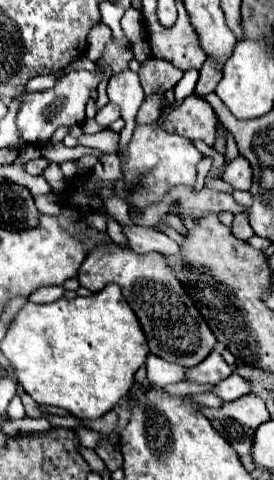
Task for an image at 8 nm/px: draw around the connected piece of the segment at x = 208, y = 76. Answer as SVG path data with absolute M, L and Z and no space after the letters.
M204 62L204 66L200 68L200 78L198 78L198 84L196 84L196 90L194 94L198 98L206 98L210 92L214 92L216 84L220 82L220 74L216 74L216 70L212 70L212 66L208 66L208 62Z

